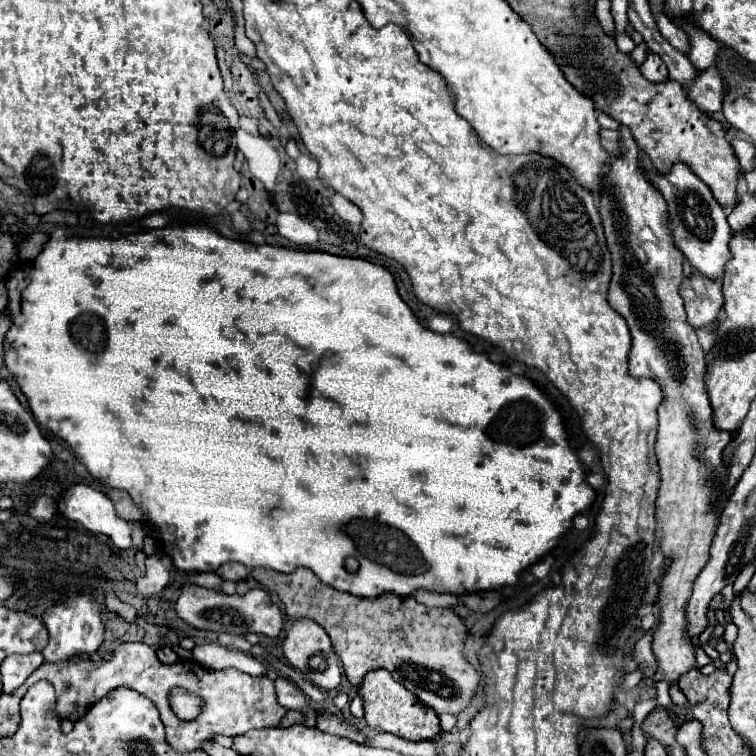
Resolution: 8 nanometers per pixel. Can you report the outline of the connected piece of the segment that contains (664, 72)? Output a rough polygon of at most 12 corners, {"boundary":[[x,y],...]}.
{"boundary":[[654,52],[646,54],[640,72],[650,82],[664,82],[668,68]]}

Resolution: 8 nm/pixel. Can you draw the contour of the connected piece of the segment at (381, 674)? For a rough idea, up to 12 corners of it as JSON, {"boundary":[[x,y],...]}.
{"boundary":[[388,674],[358,686],[364,722],[406,740],[440,732],[436,712]]}

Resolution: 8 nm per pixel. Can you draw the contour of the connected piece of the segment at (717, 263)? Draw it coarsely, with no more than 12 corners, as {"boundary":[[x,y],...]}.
{"boundary":[[686,164],[648,170],[676,246],[712,280],[732,258],[724,208]]}

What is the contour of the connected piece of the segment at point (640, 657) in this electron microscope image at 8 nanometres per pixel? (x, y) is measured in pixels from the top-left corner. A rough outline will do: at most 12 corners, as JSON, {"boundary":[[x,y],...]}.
{"boundary":[[652,632],[636,642],[634,658],[646,666],[646,676],[656,670],[652,646]]}

